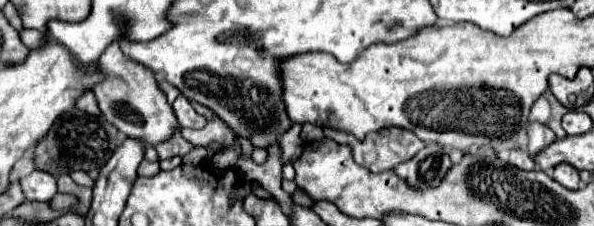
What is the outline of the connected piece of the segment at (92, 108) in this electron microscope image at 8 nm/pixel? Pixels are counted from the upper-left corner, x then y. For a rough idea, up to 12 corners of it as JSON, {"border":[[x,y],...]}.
{"border":[[94,94],[82,96],[76,104],[82,112],[100,116]]}

